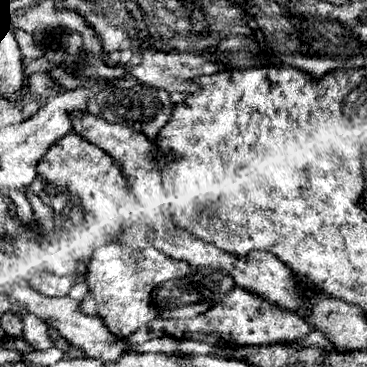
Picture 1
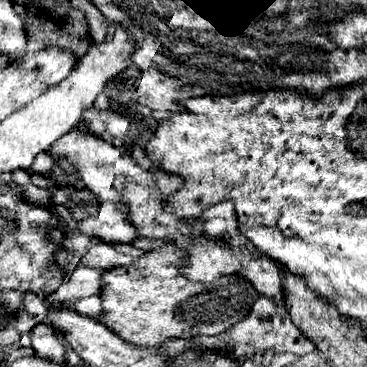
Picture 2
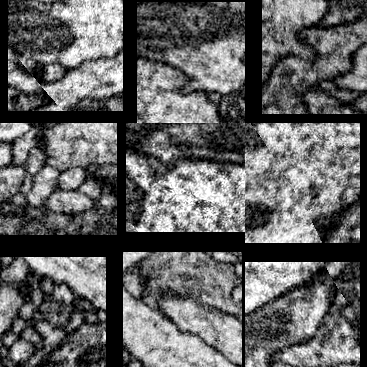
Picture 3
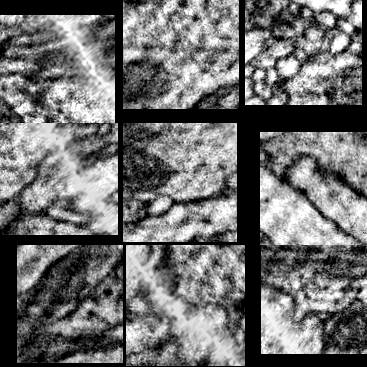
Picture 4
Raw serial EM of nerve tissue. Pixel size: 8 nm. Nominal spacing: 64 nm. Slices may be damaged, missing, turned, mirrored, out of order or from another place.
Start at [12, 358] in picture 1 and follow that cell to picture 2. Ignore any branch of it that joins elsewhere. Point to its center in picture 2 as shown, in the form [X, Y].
[7, 335]

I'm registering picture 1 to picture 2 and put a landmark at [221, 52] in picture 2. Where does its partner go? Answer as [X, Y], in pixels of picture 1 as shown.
[243, 16]

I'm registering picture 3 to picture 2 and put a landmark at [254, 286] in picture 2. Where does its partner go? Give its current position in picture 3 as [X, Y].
[342, 282]

